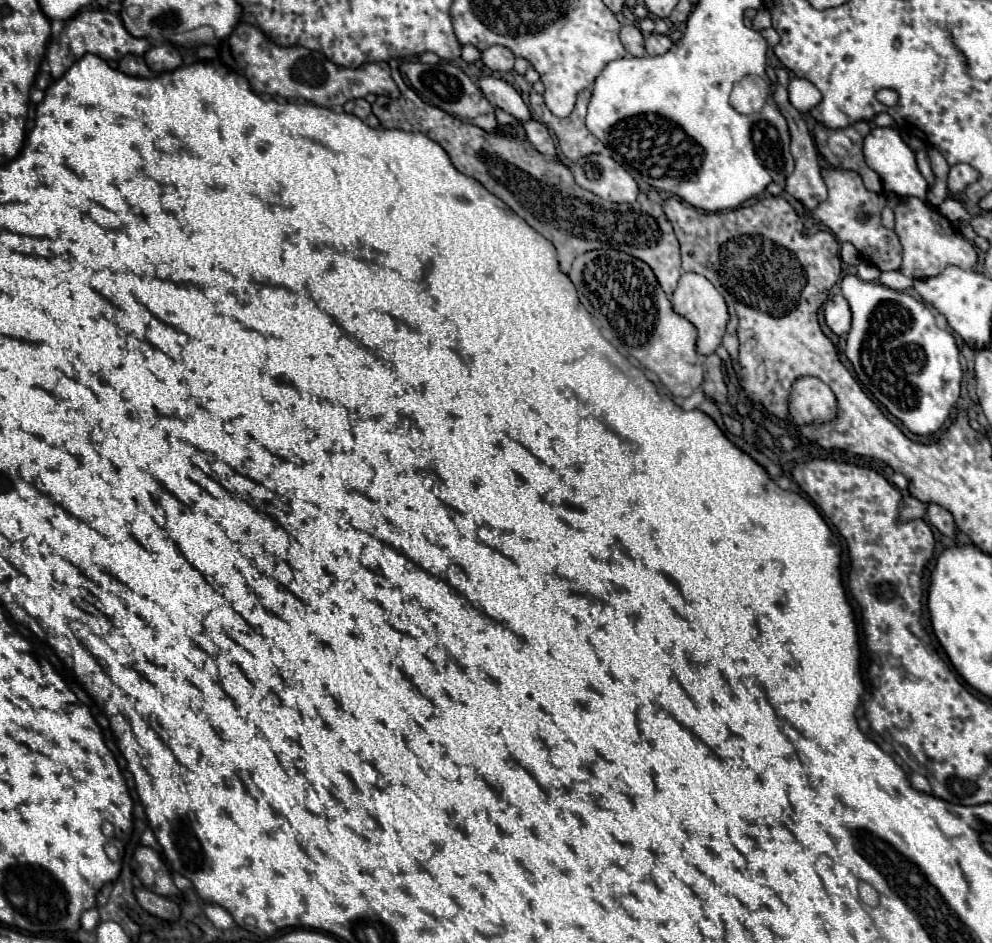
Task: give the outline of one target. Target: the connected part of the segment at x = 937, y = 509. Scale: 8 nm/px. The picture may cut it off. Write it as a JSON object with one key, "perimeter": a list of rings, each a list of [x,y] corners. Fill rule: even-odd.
{"perimeter":[[[927,504],[927,518],[929,518],[929,522],[939,530],[939,532],[943,532],[943,534],[947,534],[947,536],[953,536],[955,534],[955,522],[953,522],[953,516],[947,512],[947,510],[943,510],[939,504]]]}

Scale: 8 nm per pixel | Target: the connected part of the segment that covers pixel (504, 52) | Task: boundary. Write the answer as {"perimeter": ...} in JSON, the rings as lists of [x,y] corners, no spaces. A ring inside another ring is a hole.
{"perimeter":[[[489,46],[487,50],[481,52],[481,60],[487,68],[491,70],[499,70],[499,72],[509,72],[513,70],[513,62],[515,62],[515,56],[509,48],[505,46]]]}

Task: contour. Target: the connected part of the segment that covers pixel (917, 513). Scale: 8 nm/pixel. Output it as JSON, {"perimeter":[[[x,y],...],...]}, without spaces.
{"perimeter":[[[905,496],[899,506],[899,522],[909,522],[925,516],[925,504],[913,496]]]}

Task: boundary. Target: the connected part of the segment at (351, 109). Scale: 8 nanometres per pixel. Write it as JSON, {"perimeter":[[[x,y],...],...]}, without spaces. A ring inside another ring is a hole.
{"perimeter":[[[365,98],[349,100],[349,102],[343,106],[343,110],[345,110],[347,114],[355,114],[355,116],[359,116],[361,120],[365,120],[365,118],[371,114],[371,104],[369,104]]]}

